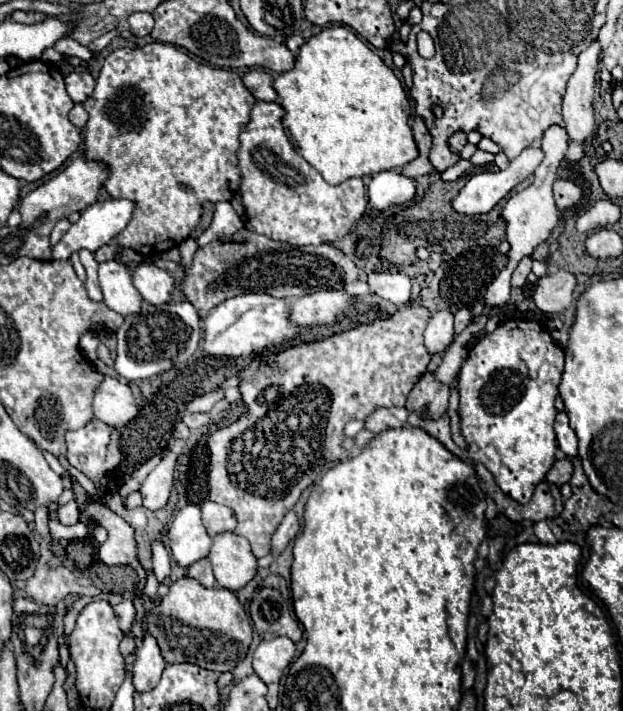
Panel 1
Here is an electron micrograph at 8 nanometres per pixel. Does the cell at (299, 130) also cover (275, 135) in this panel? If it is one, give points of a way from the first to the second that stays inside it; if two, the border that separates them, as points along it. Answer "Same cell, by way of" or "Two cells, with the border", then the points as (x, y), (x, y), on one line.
Two cells, with the border (279, 101), (286, 111), (283, 127), (286, 129), (288, 136), (290, 136), (294, 148), (325, 179)

